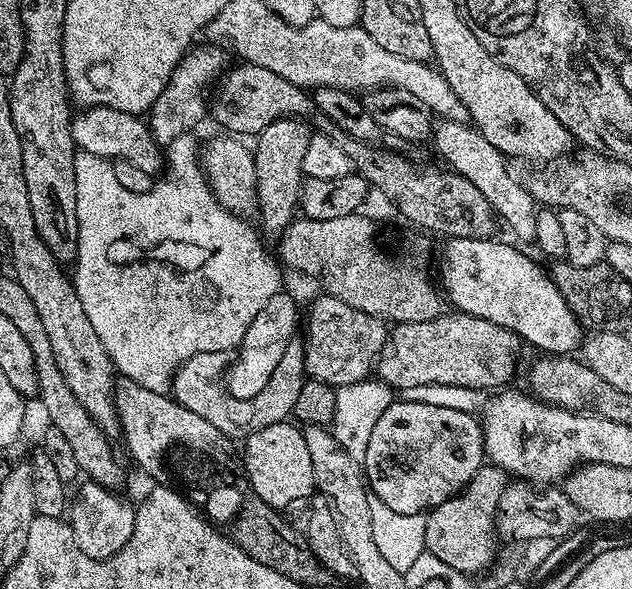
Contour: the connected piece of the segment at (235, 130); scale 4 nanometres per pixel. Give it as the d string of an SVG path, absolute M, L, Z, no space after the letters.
M239 62L237 66L231 66L218 80L208 103L209 114L212 119L214 115L223 132L235 137L256 137L268 129L272 121L306 117L315 110L313 98L303 88L284 81L284 77L272 73L272 69L260 69L255 63Z

